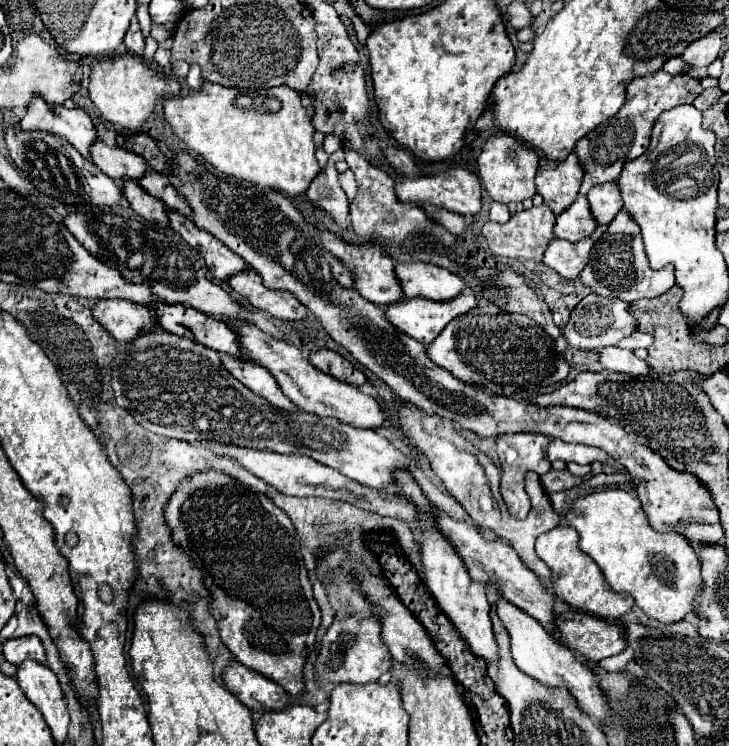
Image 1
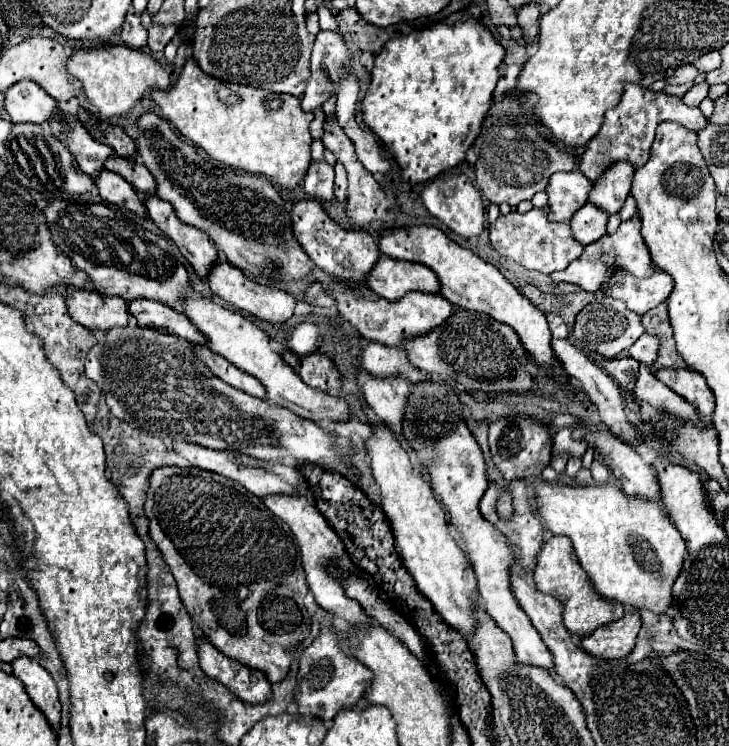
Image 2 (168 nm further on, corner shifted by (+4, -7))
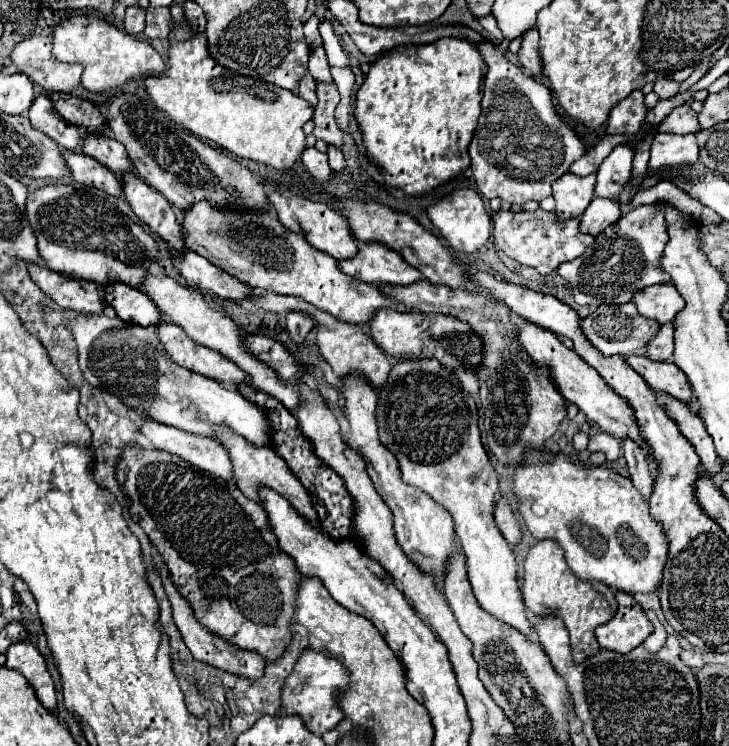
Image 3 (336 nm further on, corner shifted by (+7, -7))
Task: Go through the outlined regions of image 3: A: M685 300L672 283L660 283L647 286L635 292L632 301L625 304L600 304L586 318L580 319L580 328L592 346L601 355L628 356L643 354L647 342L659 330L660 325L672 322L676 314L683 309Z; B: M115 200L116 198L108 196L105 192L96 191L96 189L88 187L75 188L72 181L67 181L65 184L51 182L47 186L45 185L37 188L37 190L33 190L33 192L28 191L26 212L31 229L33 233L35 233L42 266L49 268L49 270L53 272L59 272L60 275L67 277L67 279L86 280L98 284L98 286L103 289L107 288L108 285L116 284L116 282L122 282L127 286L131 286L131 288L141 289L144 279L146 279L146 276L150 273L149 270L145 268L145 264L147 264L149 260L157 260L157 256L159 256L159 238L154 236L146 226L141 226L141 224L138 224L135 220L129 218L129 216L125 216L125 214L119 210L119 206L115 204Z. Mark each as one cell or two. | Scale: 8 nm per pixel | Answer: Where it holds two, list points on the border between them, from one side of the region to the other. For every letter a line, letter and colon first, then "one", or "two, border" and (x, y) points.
A: two, border (632, 300), (640, 315), (654, 319), (659, 325)
B: one

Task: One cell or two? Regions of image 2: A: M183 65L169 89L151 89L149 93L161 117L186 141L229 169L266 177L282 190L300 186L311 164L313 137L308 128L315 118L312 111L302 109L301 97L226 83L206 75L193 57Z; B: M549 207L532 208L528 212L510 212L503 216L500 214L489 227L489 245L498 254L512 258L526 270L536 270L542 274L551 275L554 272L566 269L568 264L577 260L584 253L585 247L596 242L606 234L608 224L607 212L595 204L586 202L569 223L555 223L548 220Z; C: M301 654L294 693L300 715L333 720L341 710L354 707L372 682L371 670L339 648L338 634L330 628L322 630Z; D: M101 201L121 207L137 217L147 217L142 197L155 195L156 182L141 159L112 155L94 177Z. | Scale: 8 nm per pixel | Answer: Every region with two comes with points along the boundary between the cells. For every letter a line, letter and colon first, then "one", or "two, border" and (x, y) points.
A: one
B: two, border (569, 223), (568, 225), (573, 237), (585, 246)
C: one
D: two, border (102, 167), (121, 175), (142, 196)

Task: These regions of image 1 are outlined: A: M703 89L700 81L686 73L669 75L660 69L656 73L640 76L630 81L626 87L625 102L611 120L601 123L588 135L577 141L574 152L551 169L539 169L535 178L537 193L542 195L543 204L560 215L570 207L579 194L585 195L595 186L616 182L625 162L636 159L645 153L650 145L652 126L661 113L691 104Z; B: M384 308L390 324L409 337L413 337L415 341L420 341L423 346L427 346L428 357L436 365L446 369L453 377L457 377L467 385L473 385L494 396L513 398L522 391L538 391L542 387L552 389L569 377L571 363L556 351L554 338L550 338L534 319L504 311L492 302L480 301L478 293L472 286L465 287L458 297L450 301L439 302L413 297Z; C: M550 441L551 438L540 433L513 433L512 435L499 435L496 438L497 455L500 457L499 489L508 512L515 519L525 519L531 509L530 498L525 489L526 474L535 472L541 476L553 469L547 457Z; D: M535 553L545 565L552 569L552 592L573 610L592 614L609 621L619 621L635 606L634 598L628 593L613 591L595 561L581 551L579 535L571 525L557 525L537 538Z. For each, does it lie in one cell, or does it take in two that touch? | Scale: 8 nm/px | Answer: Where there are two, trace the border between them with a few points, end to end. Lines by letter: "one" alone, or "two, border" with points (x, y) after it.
A: two, border (573, 153), (577, 156), (583, 171), (578, 190), (579, 193)
B: two, border (480, 301), (475, 307), (455, 316), (426, 345)
C: one
D: one

